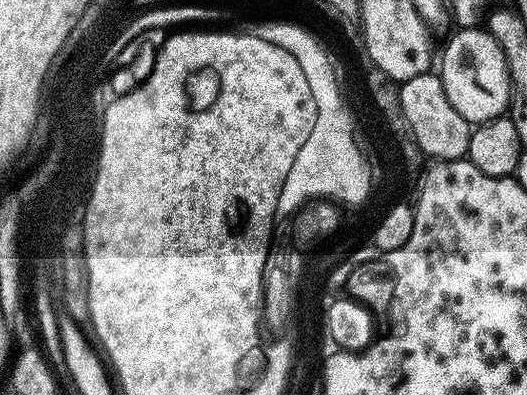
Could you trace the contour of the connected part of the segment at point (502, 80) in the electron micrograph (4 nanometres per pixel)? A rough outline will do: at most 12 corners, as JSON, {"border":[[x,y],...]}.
{"border":[[461,27],[441,57],[451,107],[471,123],[509,105],[509,68],[484,28]]}

